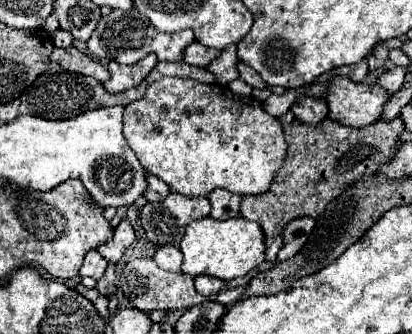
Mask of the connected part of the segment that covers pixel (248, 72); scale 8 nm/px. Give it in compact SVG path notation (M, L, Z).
M238 63L238 71L240 71L240 79L246 81L250 87L254 87L254 89L266 89L268 87L266 81L252 67L248 67L244 63Z

